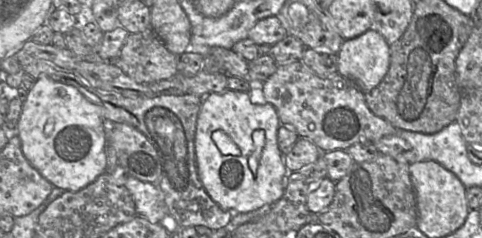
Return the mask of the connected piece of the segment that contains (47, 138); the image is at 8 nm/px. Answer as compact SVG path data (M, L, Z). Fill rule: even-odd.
M49 77L39 78L27 94L23 103L21 116L16 128L16 134L20 138L22 152L30 164L53 186L64 191L79 191L94 182L101 174L105 173L107 164L106 146L108 144L107 122L103 119L101 107L91 103L76 87L72 85L55 81Z

